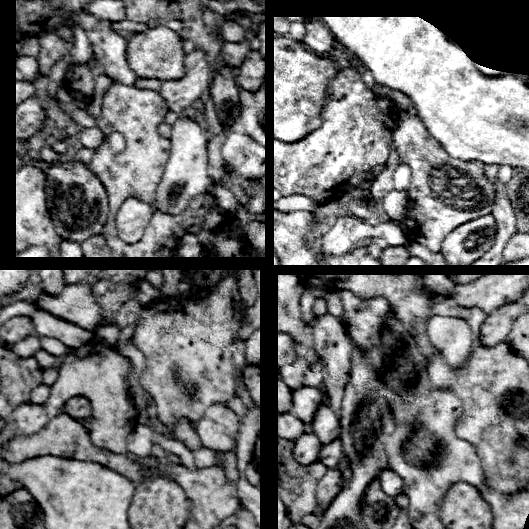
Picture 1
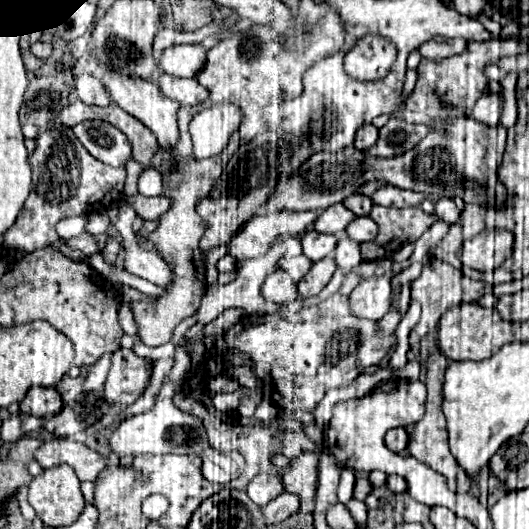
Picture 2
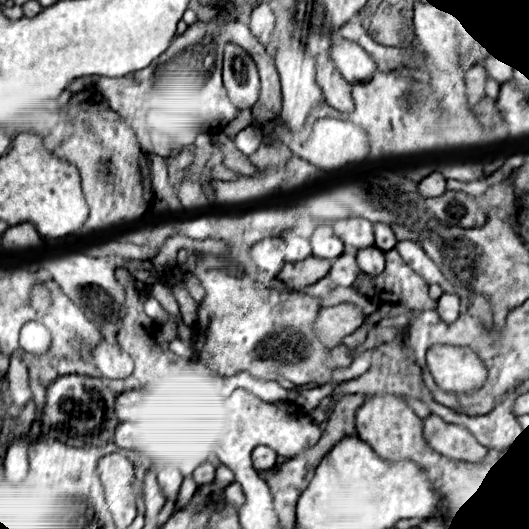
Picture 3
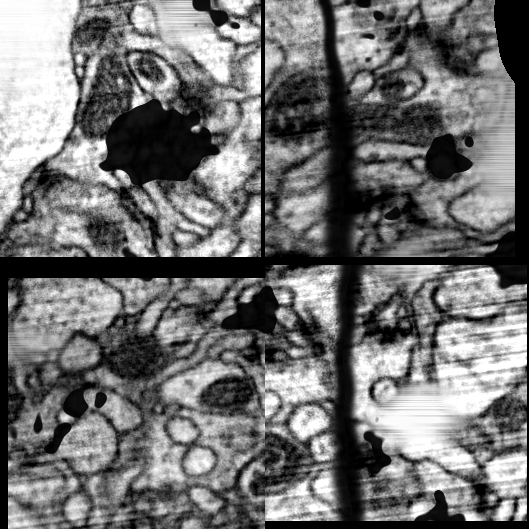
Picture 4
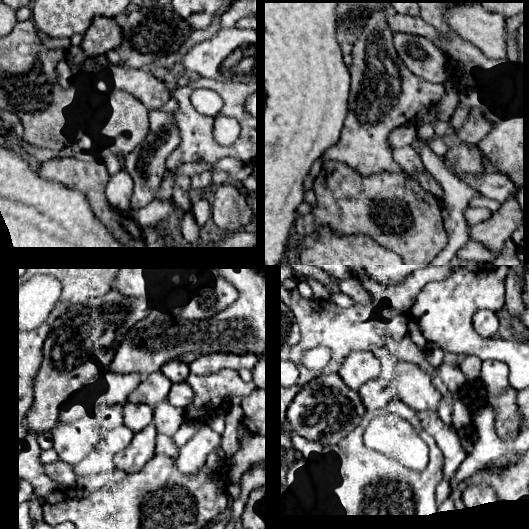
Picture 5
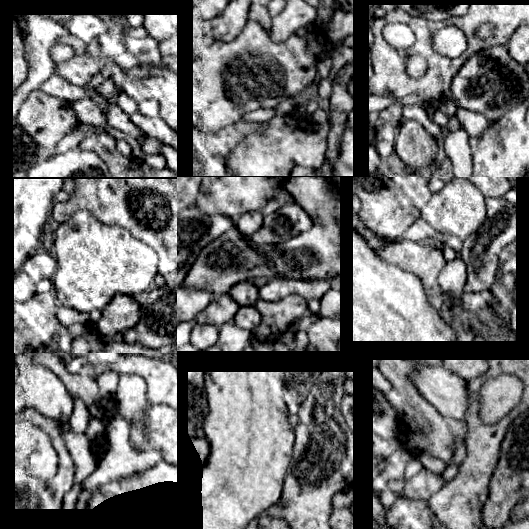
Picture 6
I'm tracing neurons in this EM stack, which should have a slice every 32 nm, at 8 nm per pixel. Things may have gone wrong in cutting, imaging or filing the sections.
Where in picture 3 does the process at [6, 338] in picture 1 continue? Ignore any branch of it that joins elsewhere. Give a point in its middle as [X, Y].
[169, 477]

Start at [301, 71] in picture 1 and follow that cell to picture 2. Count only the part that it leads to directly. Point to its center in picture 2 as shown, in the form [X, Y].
[12, 359]

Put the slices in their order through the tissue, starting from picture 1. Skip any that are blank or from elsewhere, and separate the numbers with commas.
1, 2, 3, 4, 5, 6

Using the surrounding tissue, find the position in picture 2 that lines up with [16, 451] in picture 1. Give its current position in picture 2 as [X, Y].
[458, 484]

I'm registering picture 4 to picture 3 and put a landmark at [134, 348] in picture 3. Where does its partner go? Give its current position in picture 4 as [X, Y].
[268, 382]

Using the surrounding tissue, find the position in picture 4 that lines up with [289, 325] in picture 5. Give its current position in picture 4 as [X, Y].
[248, 391]

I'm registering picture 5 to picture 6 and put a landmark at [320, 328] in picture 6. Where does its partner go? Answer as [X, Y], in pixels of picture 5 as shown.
[254, 399]

